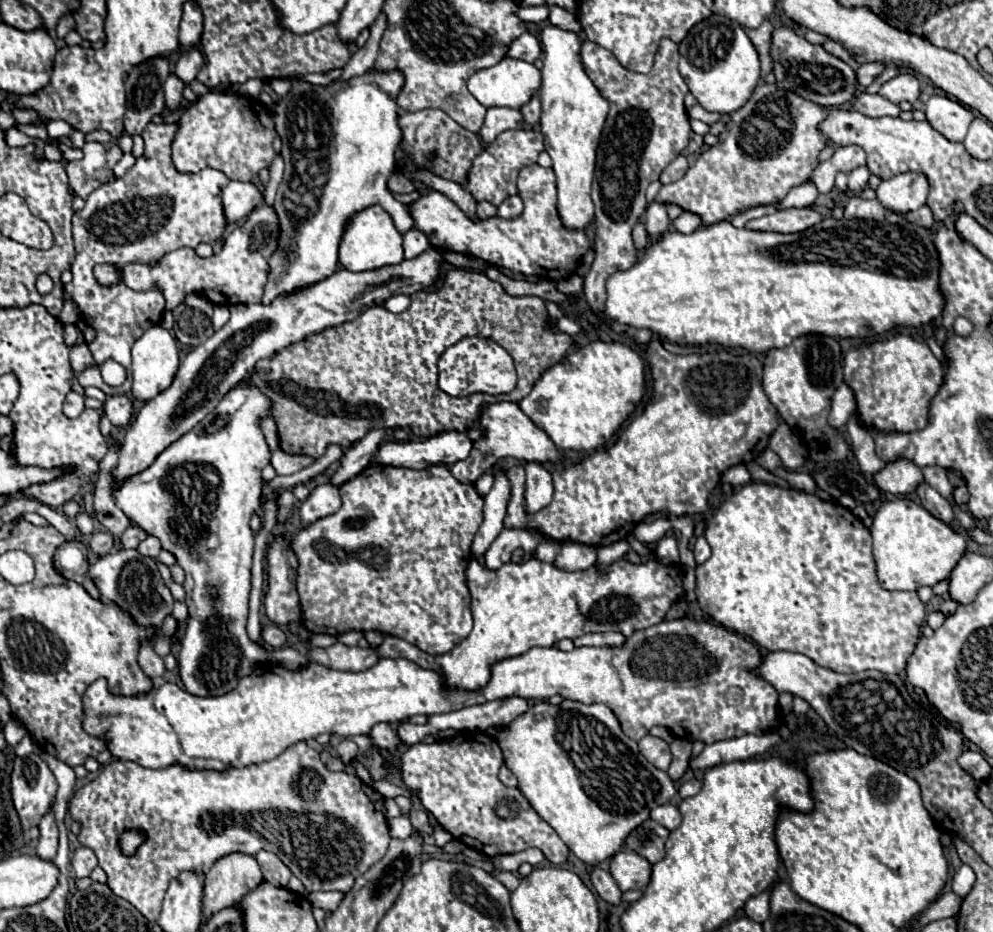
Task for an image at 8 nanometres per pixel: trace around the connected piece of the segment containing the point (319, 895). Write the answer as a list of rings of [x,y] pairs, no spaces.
[[[312,892],[312,894],[308,894],[310,904],[316,908],[322,908],[326,912],[336,910],[342,898],[344,898],[344,894],[340,894],[340,892]]]

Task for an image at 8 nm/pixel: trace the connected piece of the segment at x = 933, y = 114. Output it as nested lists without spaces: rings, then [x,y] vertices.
[[[932,96],[926,102],[926,120],[952,142],[962,142],[966,138],[972,118],[974,116],[970,110],[946,96]]]

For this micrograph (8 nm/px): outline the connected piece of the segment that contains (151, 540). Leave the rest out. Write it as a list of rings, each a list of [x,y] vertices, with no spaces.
[[[148,536],[148,538],[146,538],[144,542],[140,542],[140,546],[138,546],[138,552],[144,554],[144,556],[148,556],[148,558],[158,558],[160,550],[162,550],[160,540],[154,538],[154,536]]]

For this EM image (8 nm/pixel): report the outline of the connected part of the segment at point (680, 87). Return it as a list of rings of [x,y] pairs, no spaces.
[[[664,38],[650,74],[636,74],[626,70],[606,48],[590,40],[582,42],[584,70],[610,104],[592,184],[592,200],[596,208],[596,258],[584,278],[584,298],[598,320],[602,320],[606,304],[606,278],[610,278],[614,270],[628,270],[638,260],[630,234],[648,208],[644,198],[648,184],[658,180],[660,172],[688,146],[688,136],[692,132],[684,108],[688,86],[678,72],[678,58],[678,44]]]

